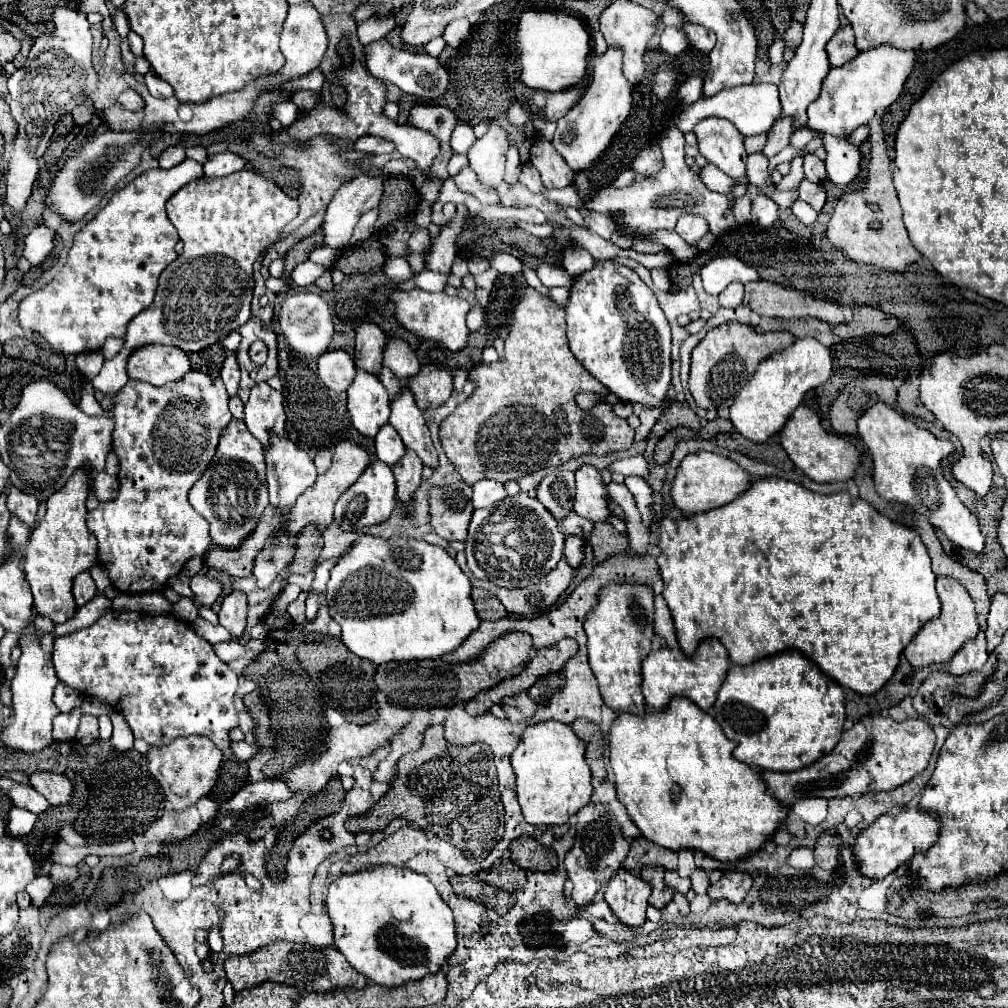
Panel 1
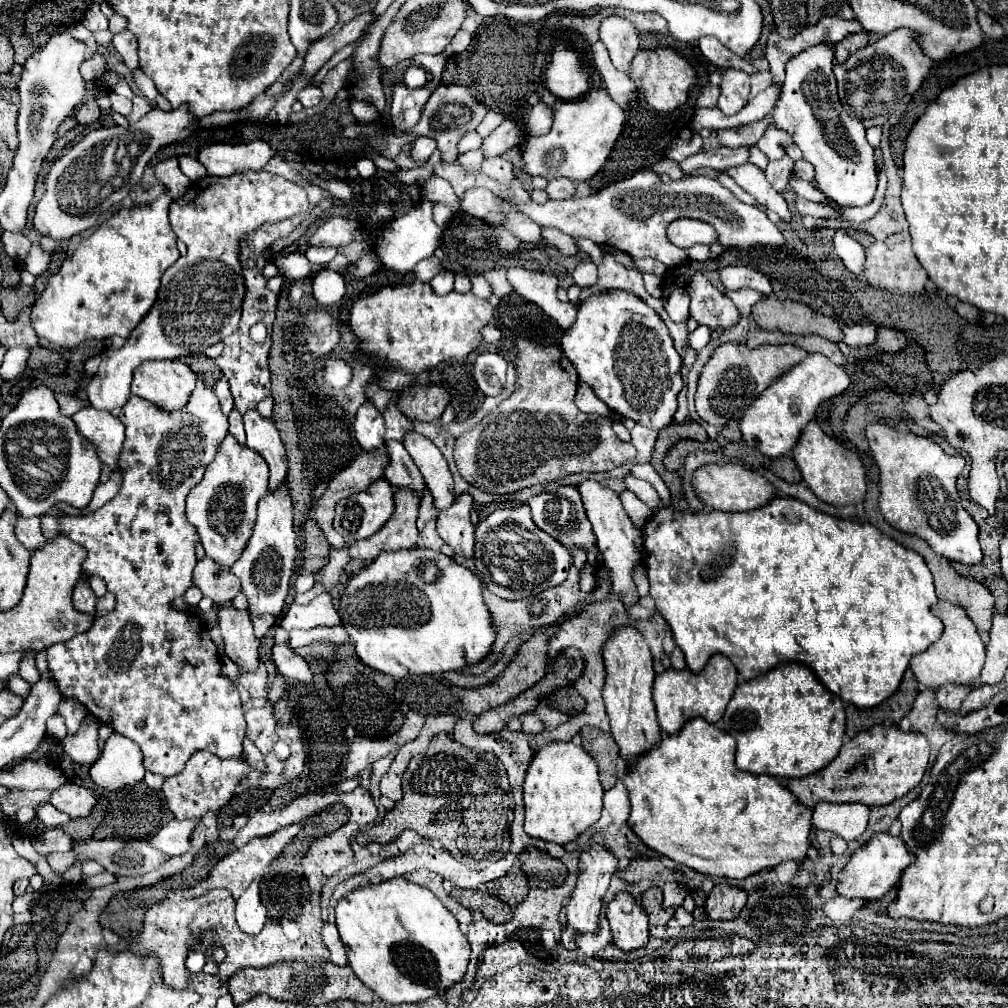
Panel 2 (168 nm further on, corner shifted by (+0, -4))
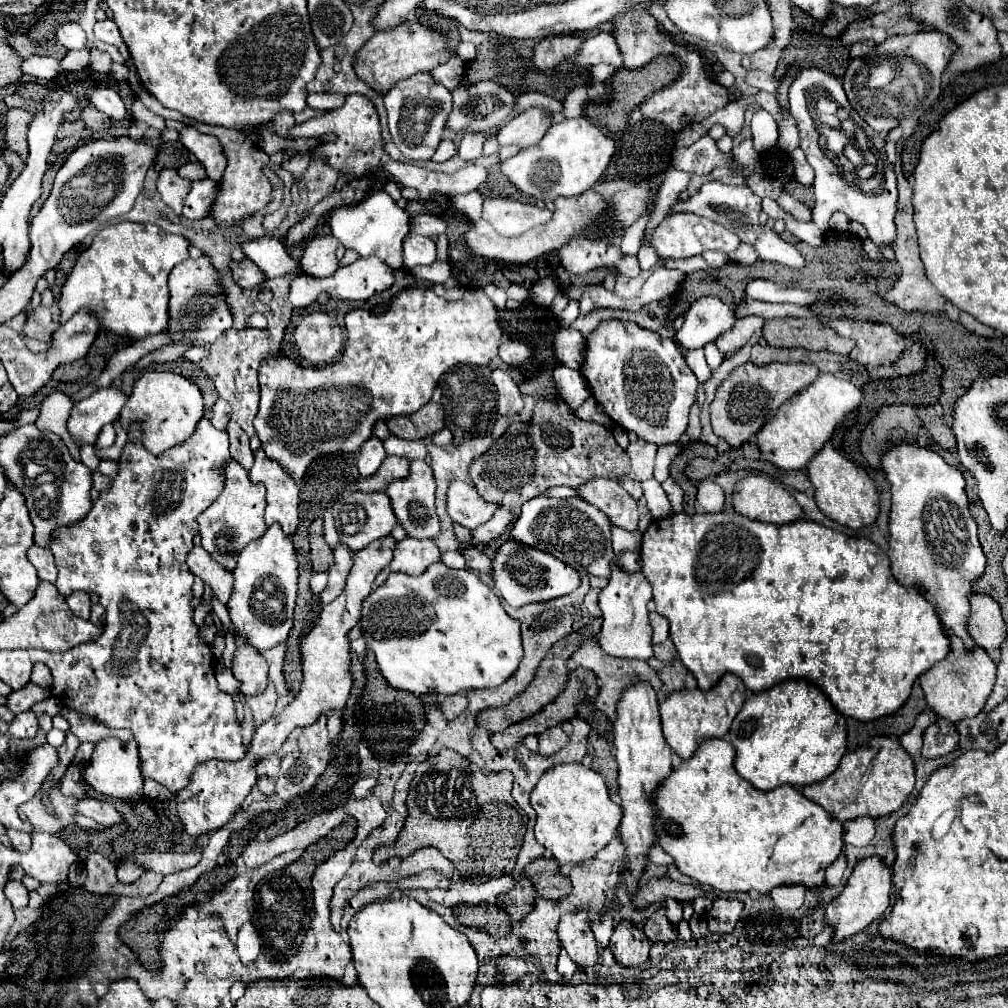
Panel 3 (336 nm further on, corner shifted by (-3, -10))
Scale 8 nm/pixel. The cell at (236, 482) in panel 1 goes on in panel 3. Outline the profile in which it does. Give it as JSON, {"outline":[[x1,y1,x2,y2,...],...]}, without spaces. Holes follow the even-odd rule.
{"outline":[[227,460,227,466,223,466,223,478,225,486,219,498,199,514,197,524,199,524,199,534,201,534,201,546,227,570,235,570,237,566,237,556,239,552,255,538,263,536,267,530,265,524,265,490,261,482,251,482,249,472,237,462,237,460]]}

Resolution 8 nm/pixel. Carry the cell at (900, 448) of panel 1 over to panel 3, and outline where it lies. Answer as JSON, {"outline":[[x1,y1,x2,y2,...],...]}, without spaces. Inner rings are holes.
{"outline":[[917,444,895,446,881,454,881,468,891,482,891,512,889,512,889,560,893,576,907,586,921,586,927,590,927,598,937,606,941,624,945,630,953,630,965,640,969,648,975,646,973,638,967,634,965,620,969,616,967,596,971,594,973,582,985,570,985,554,977,540,977,524,969,514,969,502,965,494,965,478,961,470,949,466,937,452]]}

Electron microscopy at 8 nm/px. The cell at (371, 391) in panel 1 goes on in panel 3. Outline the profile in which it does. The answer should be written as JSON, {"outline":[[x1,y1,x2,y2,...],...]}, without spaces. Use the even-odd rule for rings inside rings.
{"outline":[[371,436,371,438,361,446,359,456,357,456,359,474,361,474,361,476,371,476,371,474,375,474,383,460,385,460,383,442,381,442,377,436]]}

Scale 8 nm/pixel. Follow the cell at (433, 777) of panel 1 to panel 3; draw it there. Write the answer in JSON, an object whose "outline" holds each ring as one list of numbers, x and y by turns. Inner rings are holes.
{"outline":[[443,748,437,756,421,762,407,796,409,816,399,832,397,842,379,846,373,862,387,862,391,856,405,858,421,846,433,846,443,852,459,870,461,878,483,884,499,878,501,868,513,868,521,848,527,814,511,796,513,776,507,770,485,774,469,758]]}

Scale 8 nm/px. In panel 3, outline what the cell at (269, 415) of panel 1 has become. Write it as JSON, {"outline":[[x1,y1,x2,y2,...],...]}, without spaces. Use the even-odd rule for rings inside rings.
{"outline":[[263,448,255,452,255,464,249,470,249,476,253,482,263,482,267,488,267,510,265,510,265,522,271,526,273,522,279,522,285,534,293,534,297,528,297,508,299,508,299,486,287,474,287,470,281,470,279,462,273,458,267,458]]}

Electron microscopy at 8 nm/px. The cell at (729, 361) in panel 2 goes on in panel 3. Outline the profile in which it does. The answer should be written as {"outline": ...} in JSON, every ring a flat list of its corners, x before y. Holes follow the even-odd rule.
{"outline":[[753,362,737,366,717,388,715,400,711,402,711,426,713,432,727,440,733,448,747,442,765,422,769,422,775,410,789,400,793,394,809,386,817,378,819,370,813,364,785,364,769,362,767,366,755,366]]}

